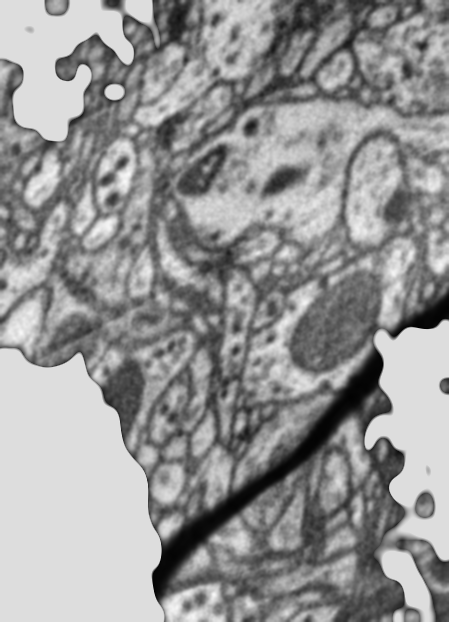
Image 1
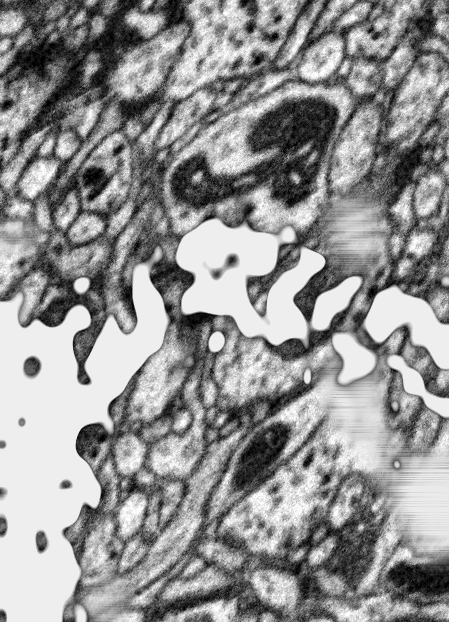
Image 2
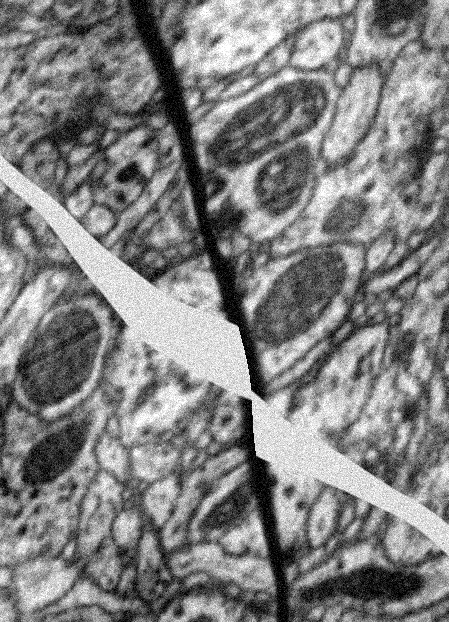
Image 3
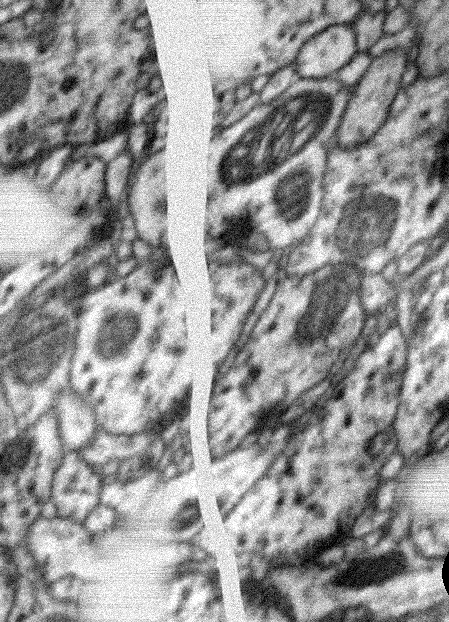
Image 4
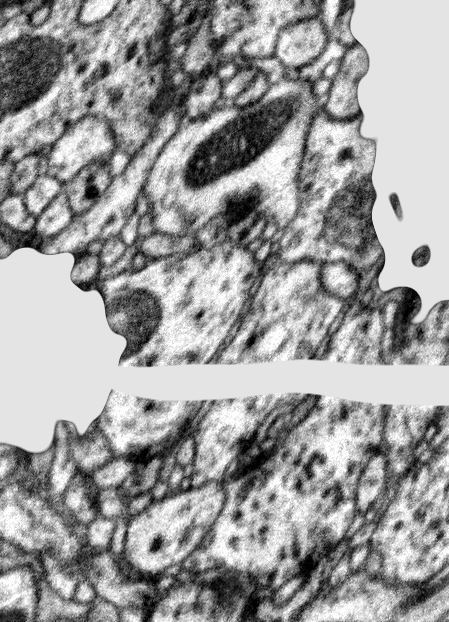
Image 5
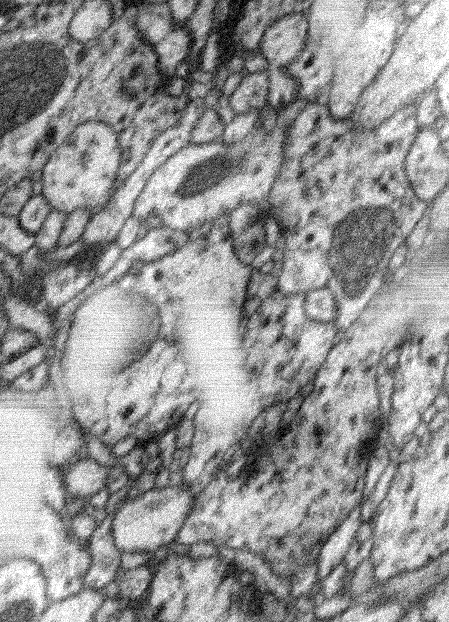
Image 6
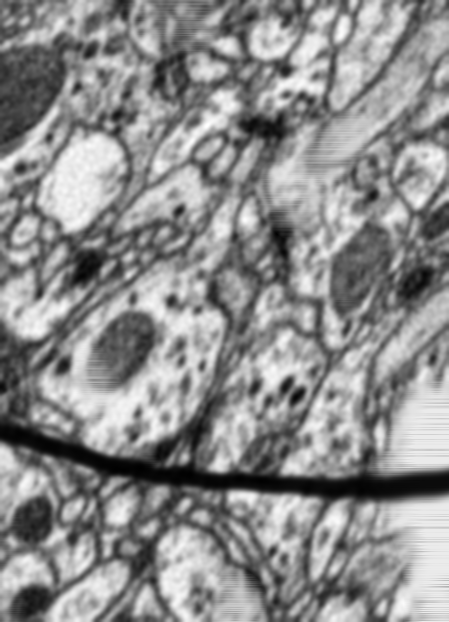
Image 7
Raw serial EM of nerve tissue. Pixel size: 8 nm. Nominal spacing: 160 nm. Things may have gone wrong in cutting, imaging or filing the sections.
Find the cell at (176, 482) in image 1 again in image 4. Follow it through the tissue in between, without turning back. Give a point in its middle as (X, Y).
(78, 425)

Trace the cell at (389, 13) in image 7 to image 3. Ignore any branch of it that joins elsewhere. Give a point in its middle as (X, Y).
(358, 102)

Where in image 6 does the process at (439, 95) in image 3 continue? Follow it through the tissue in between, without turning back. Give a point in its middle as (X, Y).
(344, 204)

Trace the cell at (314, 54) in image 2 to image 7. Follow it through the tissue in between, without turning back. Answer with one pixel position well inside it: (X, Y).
(269, 40)

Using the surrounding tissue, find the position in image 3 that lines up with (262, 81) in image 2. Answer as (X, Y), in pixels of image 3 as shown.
(259, 71)

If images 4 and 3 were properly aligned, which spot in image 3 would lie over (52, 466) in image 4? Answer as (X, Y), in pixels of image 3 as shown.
(73, 474)

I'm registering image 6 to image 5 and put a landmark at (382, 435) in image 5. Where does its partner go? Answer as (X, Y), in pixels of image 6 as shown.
(382, 418)

